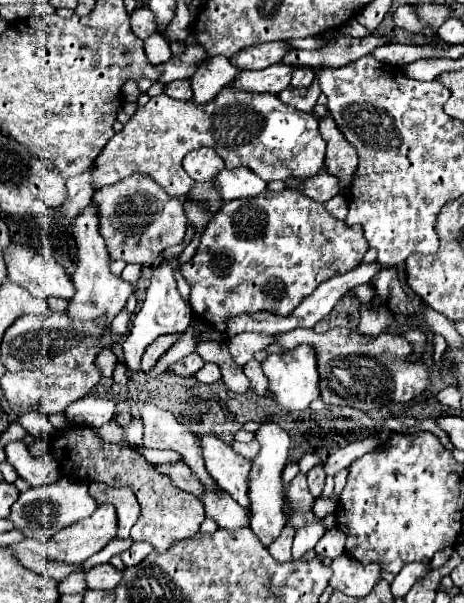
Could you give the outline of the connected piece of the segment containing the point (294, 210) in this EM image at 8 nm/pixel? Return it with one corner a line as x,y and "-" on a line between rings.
266,190
254,198
224,204
206,226
194,258
180,266
180,274
190,284
192,310
224,332
224,320
242,312
270,310
282,316
290,314
306,296
310,296
310,292
314,292
314,288
318,288
320,282
360,264
366,250
368,242
362,228
350,228
344,222
334,220
316,200
290,190

